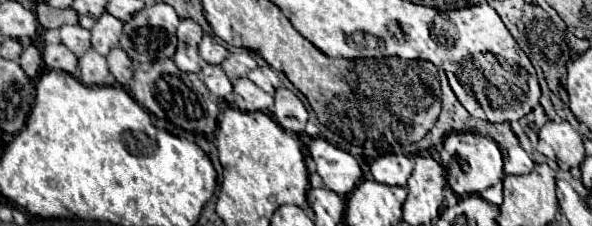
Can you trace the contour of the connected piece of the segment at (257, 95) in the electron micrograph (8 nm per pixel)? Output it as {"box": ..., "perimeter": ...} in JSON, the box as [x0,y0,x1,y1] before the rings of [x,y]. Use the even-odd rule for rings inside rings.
{"box":[233,79,273,113],"perimeter":[[[235,79],[233,93],[237,95],[237,103],[243,111],[263,111],[267,113],[273,107],[273,97],[259,89],[249,79]]]}

